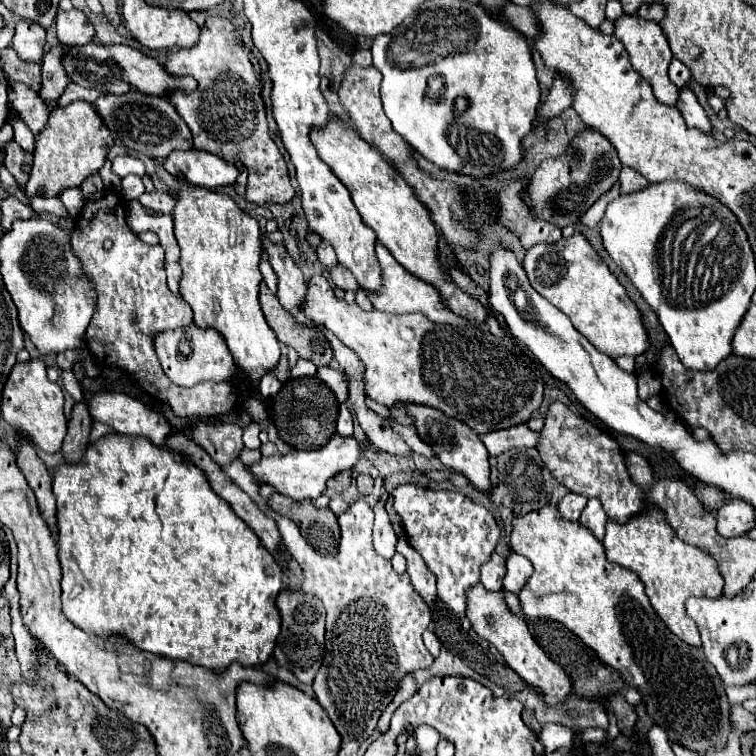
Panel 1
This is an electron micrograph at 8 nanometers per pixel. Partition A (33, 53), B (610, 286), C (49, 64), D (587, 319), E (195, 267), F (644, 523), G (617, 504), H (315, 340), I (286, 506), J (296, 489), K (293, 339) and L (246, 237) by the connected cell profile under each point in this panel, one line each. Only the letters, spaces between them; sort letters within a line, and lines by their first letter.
A
B D
C
E L
F
G
H K
I
J

